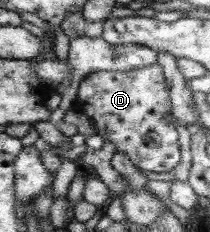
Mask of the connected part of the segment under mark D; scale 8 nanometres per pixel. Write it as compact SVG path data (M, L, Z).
M160 64L128 72L94 72L81 79L74 110L88 116L102 139L114 143L137 168L168 172L180 164L179 132L170 122L170 85Z

